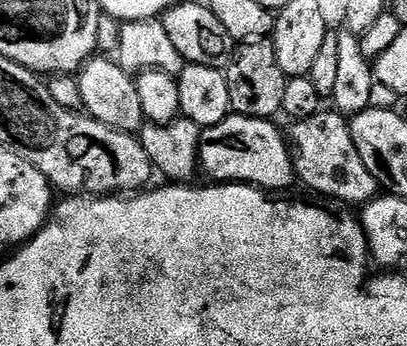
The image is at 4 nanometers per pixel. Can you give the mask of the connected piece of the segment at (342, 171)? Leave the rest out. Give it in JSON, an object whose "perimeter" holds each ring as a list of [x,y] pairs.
{"perimeter":[[[323,110],[312,118],[299,120],[289,126],[288,143],[294,157],[294,170],[301,183],[303,180],[312,191],[326,196],[322,198],[329,198],[343,206],[368,204],[379,195],[380,186],[376,178],[368,174],[368,166],[364,166],[360,159],[356,142],[352,142],[349,119],[341,112]]]}

